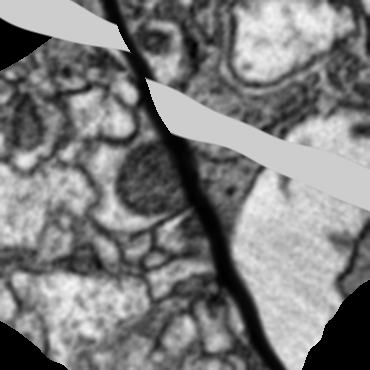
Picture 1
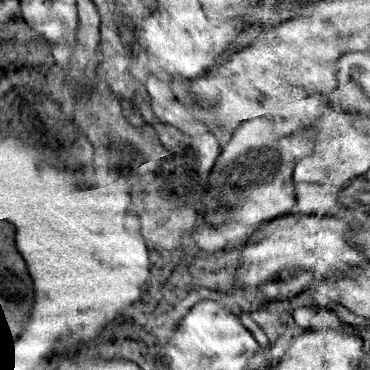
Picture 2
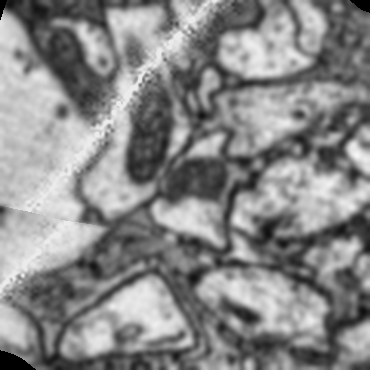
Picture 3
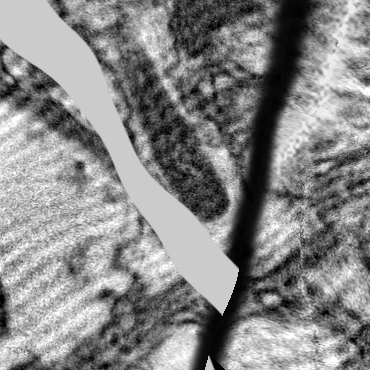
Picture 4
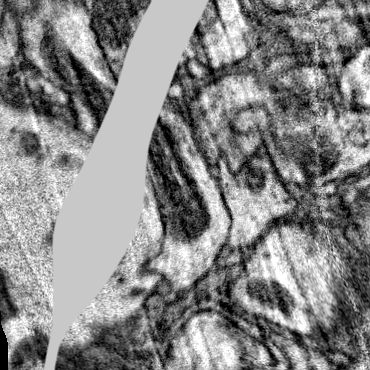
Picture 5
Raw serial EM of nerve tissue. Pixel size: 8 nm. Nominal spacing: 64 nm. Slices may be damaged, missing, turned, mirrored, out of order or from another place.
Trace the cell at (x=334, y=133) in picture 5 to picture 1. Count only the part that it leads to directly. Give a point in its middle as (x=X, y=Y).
(x=94, y=111)

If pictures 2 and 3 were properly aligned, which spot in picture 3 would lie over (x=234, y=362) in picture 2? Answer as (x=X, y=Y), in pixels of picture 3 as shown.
(x=165, y=344)

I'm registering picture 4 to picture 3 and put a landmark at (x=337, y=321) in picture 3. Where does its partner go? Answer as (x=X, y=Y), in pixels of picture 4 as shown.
(x=331, y=210)

